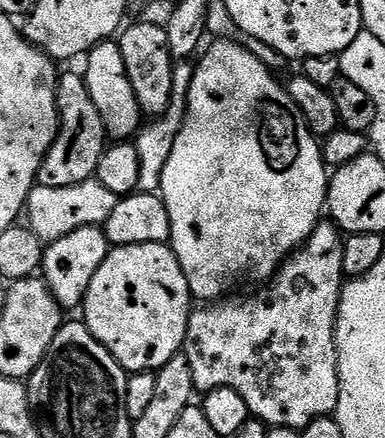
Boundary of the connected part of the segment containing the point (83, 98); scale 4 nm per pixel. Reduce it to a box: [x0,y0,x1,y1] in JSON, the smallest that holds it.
[36,73,106,188]

